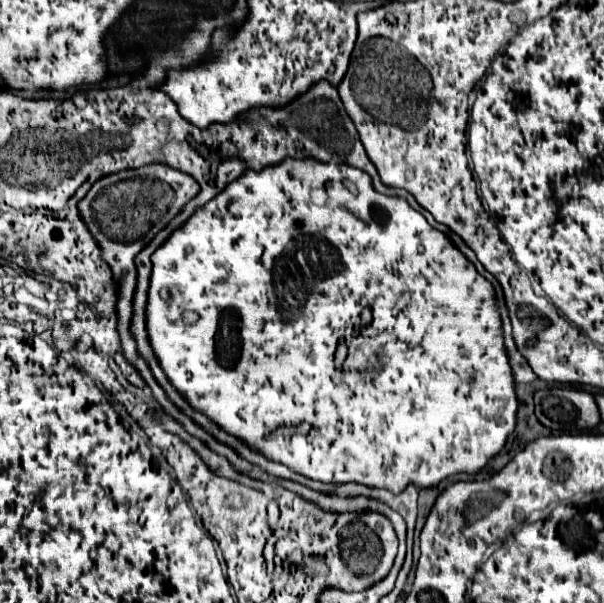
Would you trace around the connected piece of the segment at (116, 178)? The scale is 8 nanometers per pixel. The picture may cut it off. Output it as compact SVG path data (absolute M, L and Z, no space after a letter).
M144 164L140 168L122 170L100 178L100 192L96 194L92 208L102 210L98 222L110 222L110 242L134 250L134 256L154 238L154 234L174 218L182 206L198 194L200 186L190 174L170 168L166 164Z

